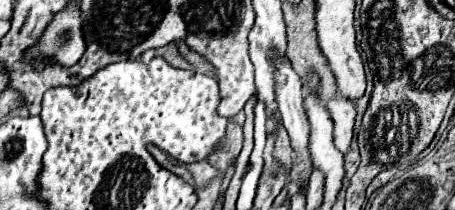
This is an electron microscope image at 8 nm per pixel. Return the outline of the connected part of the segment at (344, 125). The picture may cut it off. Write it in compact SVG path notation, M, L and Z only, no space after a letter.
M338 93L326 105L328 105L328 111L332 113L332 119L334 119L334 145L342 153L348 153L350 143L352 143L352 135L354 135L356 107L352 105L352 101L344 101L344 97L340 97Z

